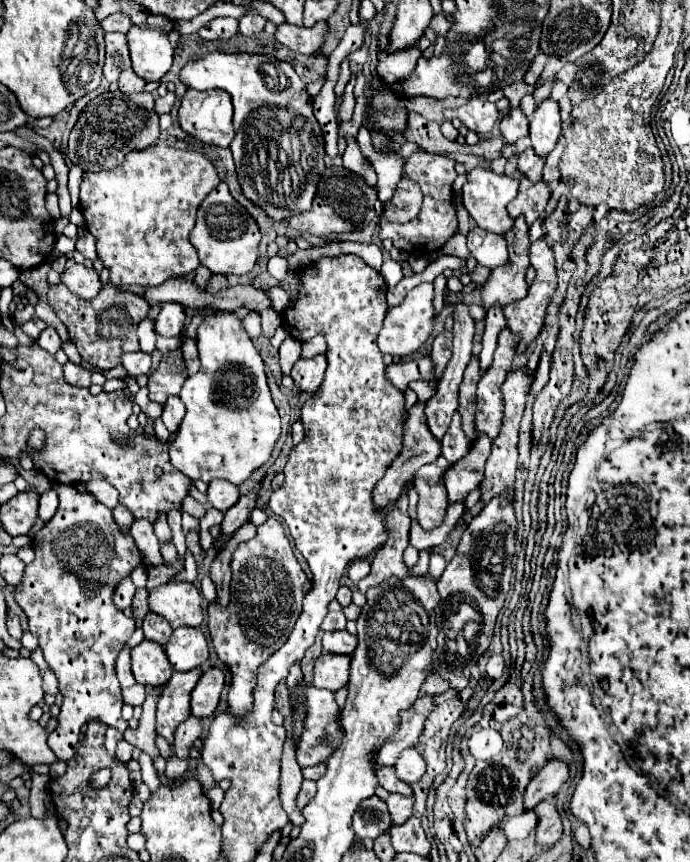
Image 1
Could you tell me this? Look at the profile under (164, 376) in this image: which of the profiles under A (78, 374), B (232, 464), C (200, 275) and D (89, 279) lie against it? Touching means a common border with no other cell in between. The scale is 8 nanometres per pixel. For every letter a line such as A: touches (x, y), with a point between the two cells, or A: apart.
A: apart
B: touches (183, 384)
C: apart
D: apart

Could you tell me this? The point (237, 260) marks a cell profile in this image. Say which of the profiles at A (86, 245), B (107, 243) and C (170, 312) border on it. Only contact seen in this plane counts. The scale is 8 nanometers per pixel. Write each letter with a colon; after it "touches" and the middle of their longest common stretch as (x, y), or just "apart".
A: apart
B: touches (195, 222)
C: apart

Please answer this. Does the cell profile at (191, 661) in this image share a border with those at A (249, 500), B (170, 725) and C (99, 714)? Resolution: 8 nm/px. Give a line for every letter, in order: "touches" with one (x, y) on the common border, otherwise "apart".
A: apart
B: touches (187, 671)
C: apart

